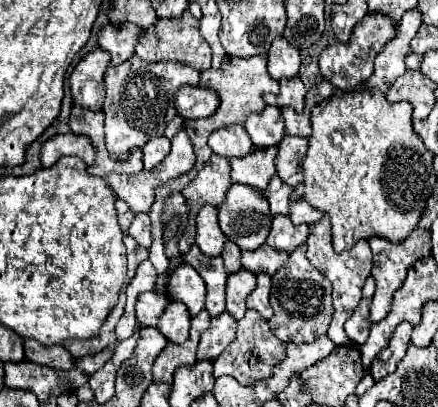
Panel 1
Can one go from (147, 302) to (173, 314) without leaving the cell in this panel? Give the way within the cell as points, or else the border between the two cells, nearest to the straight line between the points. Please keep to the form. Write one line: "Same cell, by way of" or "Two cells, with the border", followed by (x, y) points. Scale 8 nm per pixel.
Two cells, with the border (157, 327), (160, 315), (164, 312), (166, 305), (169, 303), (169, 300)

